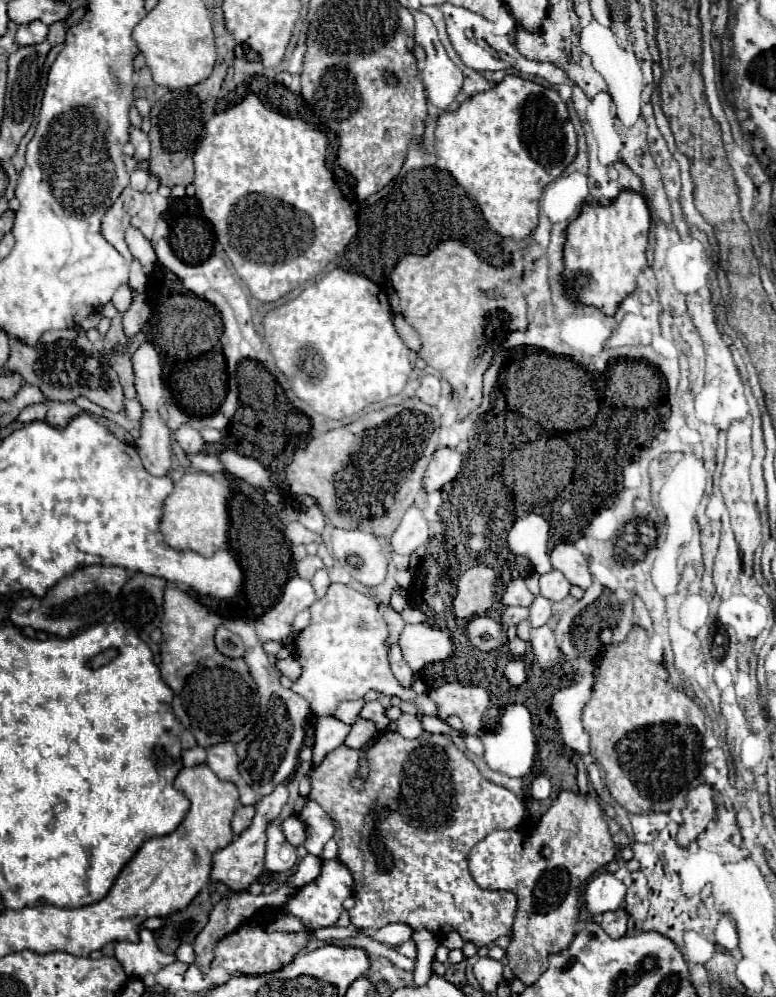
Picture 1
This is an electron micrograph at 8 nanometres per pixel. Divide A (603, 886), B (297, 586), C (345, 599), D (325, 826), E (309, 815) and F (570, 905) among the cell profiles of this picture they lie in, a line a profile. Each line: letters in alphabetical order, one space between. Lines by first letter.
A
B
C
D E
F

